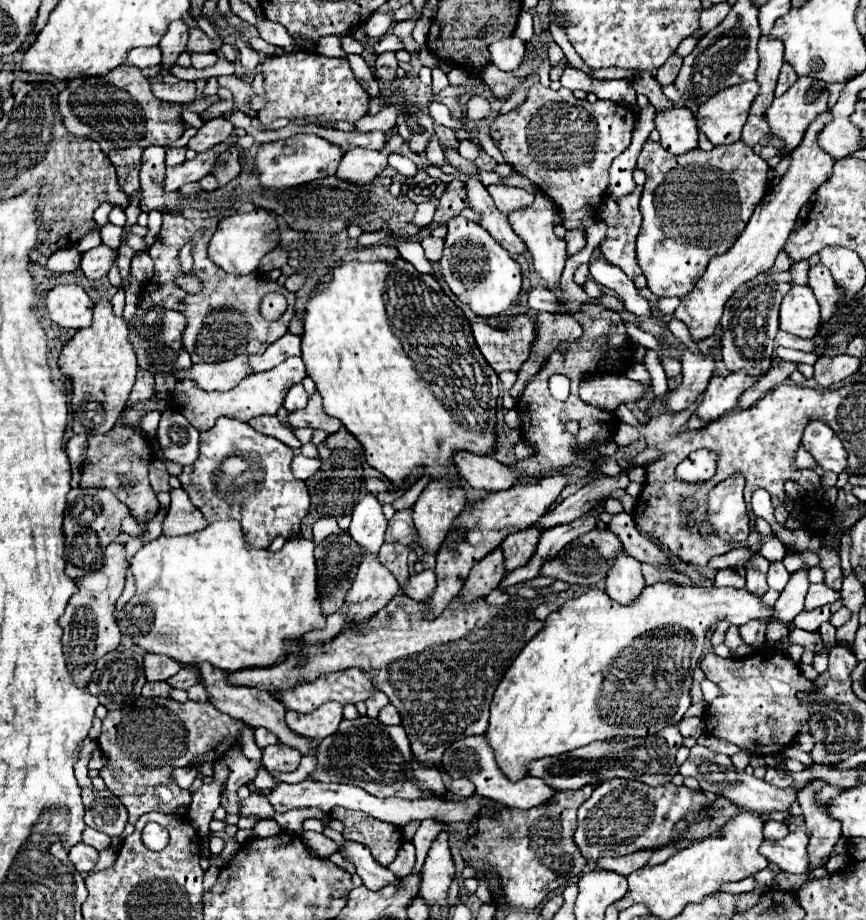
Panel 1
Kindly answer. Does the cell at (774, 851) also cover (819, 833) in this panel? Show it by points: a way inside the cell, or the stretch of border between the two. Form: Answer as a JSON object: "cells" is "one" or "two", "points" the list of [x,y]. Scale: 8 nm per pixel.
{"cells":"two","points":[[804,827],[807,833],[809,833],[810,837],[810,841],[808,844],[808,856],[811,864],[811,868],[809,869],[810,871]]}

